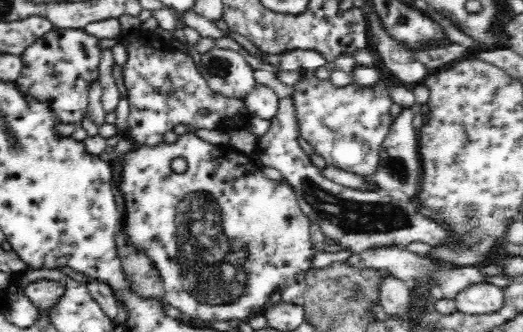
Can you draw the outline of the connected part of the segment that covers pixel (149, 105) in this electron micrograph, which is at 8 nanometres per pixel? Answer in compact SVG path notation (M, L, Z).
M144 16L120 17L122 31L119 38L128 51L128 61L121 70L129 102L127 129L124 134L132 138L137 146L154 147L163 144L164 134L173 131L178 124L225 132L228 127L247 128L244 122L248 115L243 114L245 102L214 92L208 87L191 56L169 47L155 32L144 30L143 21Z

